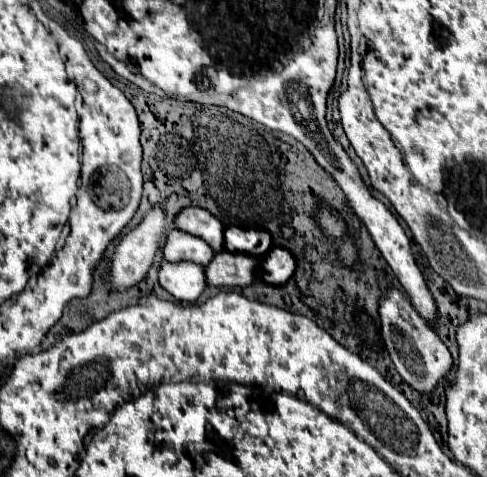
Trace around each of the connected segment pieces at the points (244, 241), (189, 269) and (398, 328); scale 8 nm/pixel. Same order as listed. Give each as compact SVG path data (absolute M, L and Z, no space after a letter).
M228 226L224 230L224 250L240 252L254 258L262 258L272 248L272 238L268 232L258 228Z
M162 262L158 270L160 286L180 302L196 302L206 288L204 266L194 262Z
M390 288L380 300L380 318L382 318L382 338L386 350L394 362L394 368L402 376L402 380L412 386L420 394L434 394L438 382L452 368L452 356L444 342L438 338L434 330L418 316L418 312L408 302L408 296Z

